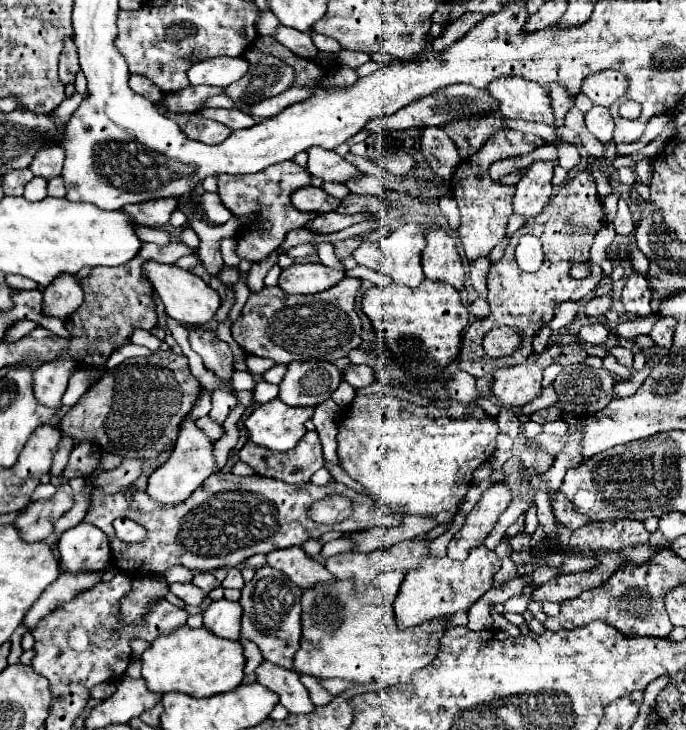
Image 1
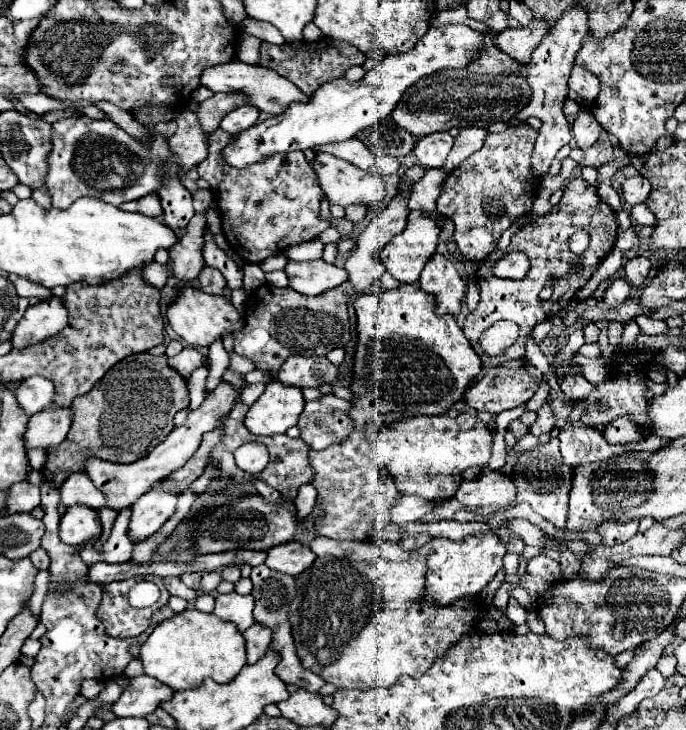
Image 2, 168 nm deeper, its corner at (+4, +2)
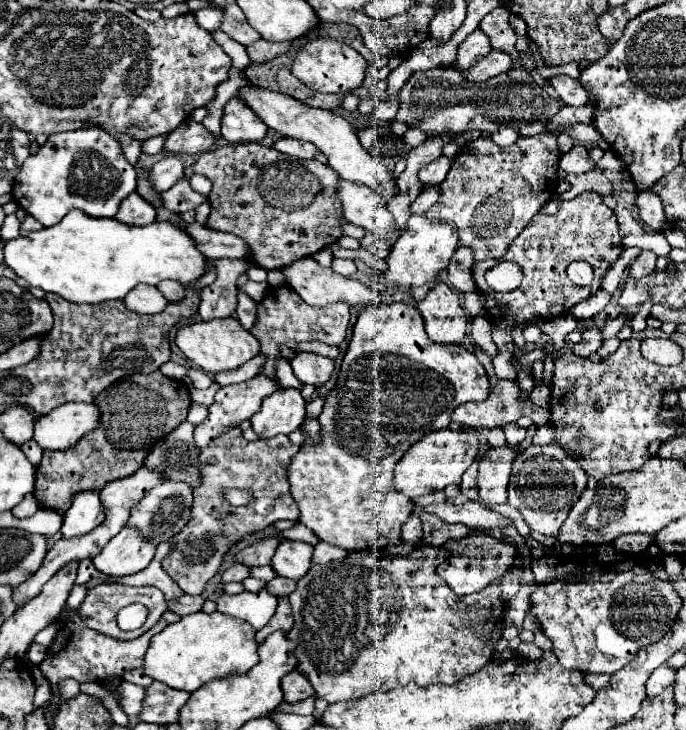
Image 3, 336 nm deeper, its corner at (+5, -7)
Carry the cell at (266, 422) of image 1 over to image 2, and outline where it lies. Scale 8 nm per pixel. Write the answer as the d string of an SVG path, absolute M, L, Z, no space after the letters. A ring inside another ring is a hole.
M273 380L265 386L265 392L249 408L245 426L251 434L273 436L285 434L291 426L297 424L299 414L303 412L303 394L295 386L279 384Z

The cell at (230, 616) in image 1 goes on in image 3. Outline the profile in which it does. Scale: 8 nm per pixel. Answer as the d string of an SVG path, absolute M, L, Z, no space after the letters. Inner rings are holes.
M262 589L258 593L242 591L238 595L220 595L216 605L220 613L242 619L254 629L262 629L272 619L278 601L274 595Z

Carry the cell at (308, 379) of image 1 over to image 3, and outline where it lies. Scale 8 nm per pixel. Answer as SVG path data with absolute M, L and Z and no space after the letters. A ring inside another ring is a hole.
M298 353L290 365L296 379L304 385L324 385L334 371L332 359L314 353Z

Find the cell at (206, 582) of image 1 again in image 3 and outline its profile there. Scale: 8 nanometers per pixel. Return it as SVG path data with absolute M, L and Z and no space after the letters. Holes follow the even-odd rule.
M238 427L222 433L220 437L216 437L216 441L210 443L210 447L206 447L200 453L200 485L198 489L194 489L194 505L192 505L192 519L188 521L188 525L174 537L174 549L172 553L162 561L164 571L178 583L178 587L188 593L188 595L200 595L204 591L204 585L208 579L214 577L214 573L220 567L220 561L224 557L224 553L228 551L228 547L238 541L244 535L250 535L254 531L260 531L268 525L272 525L278 519L292 519L296 521L300 517L298 505L294 501L294 497L290 495L290 483L288 483L288 465L292 461L292 457L300 451L298 445L290 443L288 437L272 437L270 441L246 441L242 437L242 431ZM250 487L254 491L254 501L246 507L232 507L222 491L226 489L244 489Z

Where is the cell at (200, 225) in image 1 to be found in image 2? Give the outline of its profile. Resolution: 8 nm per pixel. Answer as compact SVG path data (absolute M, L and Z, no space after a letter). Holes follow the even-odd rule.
M205 266L201 276L199 276L199 284L201 284L201 290L207 292L207 294L217 294L217 296L223 296L223 290L227 286L227 280L223 280L223 274L211 266Z

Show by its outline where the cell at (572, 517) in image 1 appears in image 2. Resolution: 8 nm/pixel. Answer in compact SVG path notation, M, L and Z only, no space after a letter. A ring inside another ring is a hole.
M551 438L547 444L539 444L533 450L523 452L517 464L513 466L517 500L527 502L539 516L553 522L561 530L565 528L565 522L567 522L567 502L569 502L571 480L573 480L573 466L563 464L557 438Z

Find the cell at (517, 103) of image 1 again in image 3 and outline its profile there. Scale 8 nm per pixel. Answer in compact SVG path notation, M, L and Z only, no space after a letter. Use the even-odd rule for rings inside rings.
M476 29L474 33L470 33L462 41L462 45L458 47L456 67L460 67L462 71L466 71L472 65L476 65L480 61L480 57L486 57L486 45L490 45L490 39L486 37L486 33L482 33L480 29Z

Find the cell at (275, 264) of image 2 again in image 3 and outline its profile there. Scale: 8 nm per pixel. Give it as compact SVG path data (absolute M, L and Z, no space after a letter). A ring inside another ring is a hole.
M248 281L244 287L240 287L244 293L248 293L254 301L260 301L266 291L268 291L268 283L256 283L256 281Z

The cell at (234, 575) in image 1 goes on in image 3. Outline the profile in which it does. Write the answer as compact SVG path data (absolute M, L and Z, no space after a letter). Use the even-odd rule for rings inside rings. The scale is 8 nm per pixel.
M236 563L236 565L232 565L230 569L226 569L224 573L222 573L222 583L230 583L230 581L242 581L244 577L248 577L248 567L246 565L240 565L240 563Z

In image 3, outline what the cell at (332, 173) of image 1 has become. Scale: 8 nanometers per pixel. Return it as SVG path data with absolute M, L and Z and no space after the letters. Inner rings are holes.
M338 179L336 197L342 203L342 215L348 223L372 231L378 239L394 235L394 219L390 217L384 199L368 185Z

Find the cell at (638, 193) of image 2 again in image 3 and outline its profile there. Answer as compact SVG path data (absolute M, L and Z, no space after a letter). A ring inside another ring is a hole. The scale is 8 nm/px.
M642 191L636 195L636 209L638 209L638 219L652 231L662 231L666 217L662 211L662 203L660 197L650 193L650 191Z

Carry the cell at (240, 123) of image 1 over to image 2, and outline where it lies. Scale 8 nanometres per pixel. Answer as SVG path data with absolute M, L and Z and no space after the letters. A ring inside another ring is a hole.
M245 104L245 106L239 106L233 112L229 112L221 120L221 128L229 134L239 134L239 132L251 128L257 122L257 118L259 118L259 110L251 104Z

